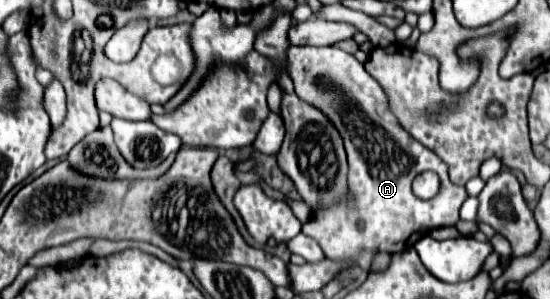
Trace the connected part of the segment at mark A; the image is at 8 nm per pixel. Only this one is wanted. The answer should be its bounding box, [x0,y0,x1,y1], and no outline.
[288,46,468,270]

